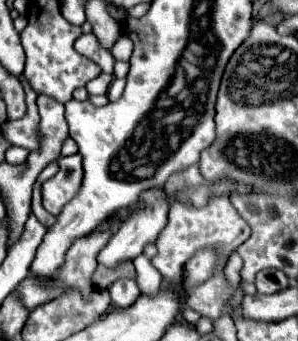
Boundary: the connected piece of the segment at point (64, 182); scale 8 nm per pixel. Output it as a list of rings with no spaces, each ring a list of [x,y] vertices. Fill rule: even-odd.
[[[73,154],[73,156],[61,156],[59,158],[59,174],[55,174],[51,180],[47,180],[43,184],[43,206],[49,214],[57,216],[61,212],[61,208],[71,200],[71,192],[73,196],[77,194],[79,186],[81,186],[81,178],[83,178],[83,168],[81,168],[81,156],[79,154]]]

